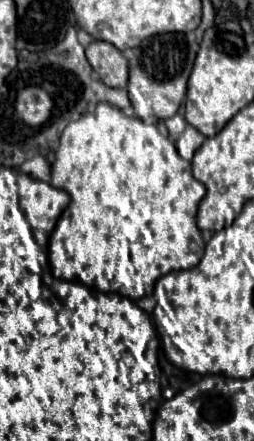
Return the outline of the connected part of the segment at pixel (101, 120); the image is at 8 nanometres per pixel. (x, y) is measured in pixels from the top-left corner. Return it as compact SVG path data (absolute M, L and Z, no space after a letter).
M97 103L93 113L85 113L81 119L69 123L59 139L59 147L55 151L55 161L51 167L51 185L57 189L67 189L67 193L71 195L71 203L65 211L65 215L61 215L61 219L57 221L57 227L53 231L49 240L49 263L51 263L51 273L57 279L65 279L71 283L81 283L89 289L97 289L97 291L105 291L105 293L119 293L123 297L129 297L133 301L153 293L153 285L159 279L159 273L167 275L171 271L181 271L181 269L189 269L195 267L201 261L203 249L205 249L205 241L201 237L201 231L197 229L197 207L201 203L201 199L205 197L205 185L199 183L193 173L191 173L191 163L181 159L175 145L159 133L159 129L155 125L147 125L137 117L125 117L117 107L109 105L109 103Z

